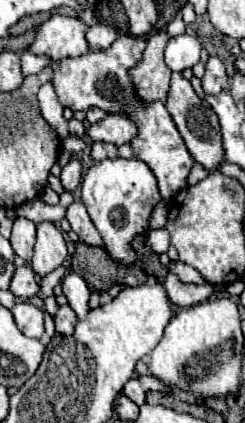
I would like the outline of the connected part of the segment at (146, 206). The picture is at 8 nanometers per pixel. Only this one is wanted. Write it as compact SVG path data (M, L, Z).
M106 158L94 164L82 178L82 202L96 224L106 250L120 264L134 264L136 252L130 248L134 236L144 234L148 230L148 220L154 206L162 200L156 190L156 178L148 164L136 158Z

